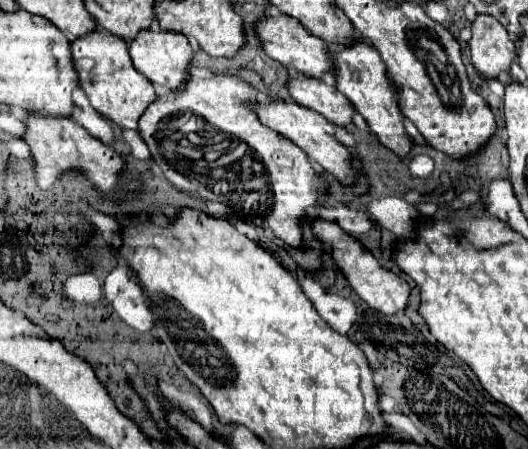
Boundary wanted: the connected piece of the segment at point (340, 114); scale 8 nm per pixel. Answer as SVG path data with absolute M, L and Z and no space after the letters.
M292 77L288 91L298 105L314 109L324 115L330 123L346 127L352 123L354 109L350 101L336 89L334 79L312 79L312 77Z

